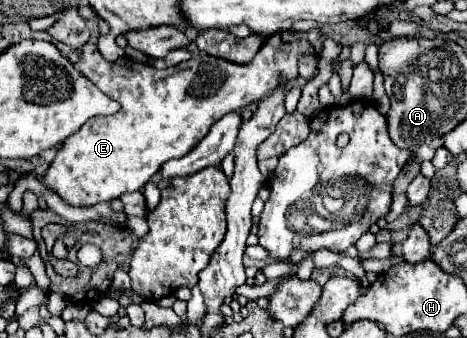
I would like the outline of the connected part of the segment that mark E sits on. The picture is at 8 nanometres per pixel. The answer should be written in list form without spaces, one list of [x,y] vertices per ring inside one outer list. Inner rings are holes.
[[[312,28],[308,32],[278,32],[272,34],[260,48],[260,52],[254,56],[248,64],[236,64],[224,58],[202,54],[198,58],[190,58],[174,68],[156,70],[150,64],[134,62],[128,56],[118,58],[116,62],[108,62],[98,52],[96,44],[84,44],[82,48],[82,60],[76,64],[76,68],[90,78],[106,96],[120,102],[120,110],[112,116],[96,116],[88,120],[64,146],[58,150],[54,162],[50,164],[44,184],[58,192],[68,204],[72,206],[94,206],[98,202],[108,202],[124,192],[140,190],[158,170],[160,166],[170,158],[182,158],[188,154],[210,130],[210,126],[220,120],[228,112],[240,112],[242,108],[260,102],[268,94],[272,94],[276,88],[290,86],[300,74],[298,74],[298,58],[306,54],[322,54],[322,40],[324,32],[320,28]]]

